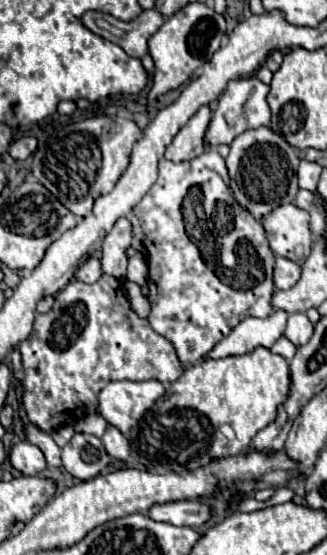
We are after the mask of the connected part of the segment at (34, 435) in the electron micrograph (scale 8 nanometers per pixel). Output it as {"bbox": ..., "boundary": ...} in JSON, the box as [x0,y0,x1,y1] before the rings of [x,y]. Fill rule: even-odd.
{"bbox":[24,424,61,467],"boundary":[[[30,424],[24,428],[24,434],[28,441],[40,448],[43,452],[48,467],[61,466],[60,448],[54,442],[52,436],[41,432],[37,427]]]}

